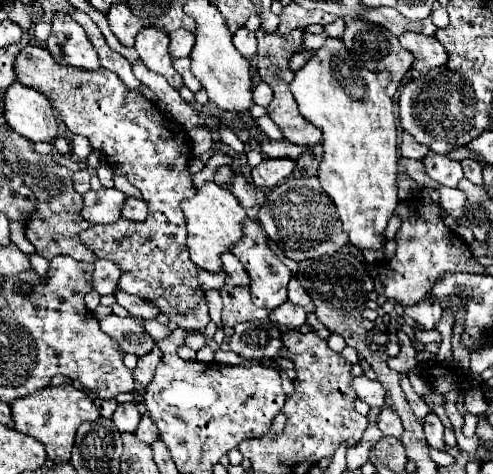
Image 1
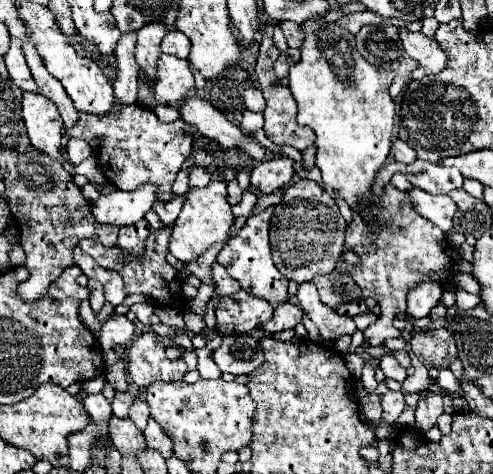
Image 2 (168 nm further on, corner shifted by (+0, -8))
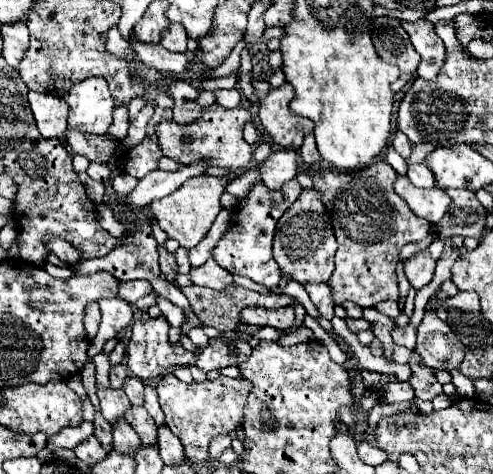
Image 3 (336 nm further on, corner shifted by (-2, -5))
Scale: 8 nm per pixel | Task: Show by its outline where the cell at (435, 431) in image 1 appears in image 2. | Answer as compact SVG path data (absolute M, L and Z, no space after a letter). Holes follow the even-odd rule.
M422 390L420 400L416 404L416 428L420 432L430 430L440 414L442 414L442 396L430 390Z

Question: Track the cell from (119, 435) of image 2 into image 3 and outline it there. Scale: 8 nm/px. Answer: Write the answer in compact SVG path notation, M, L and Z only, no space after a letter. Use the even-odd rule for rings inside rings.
M104 389L98 391L98 399L100 399L100 411L108 423L116 423L116 419L124 417L126 409L130 409L130 401L124 391Z

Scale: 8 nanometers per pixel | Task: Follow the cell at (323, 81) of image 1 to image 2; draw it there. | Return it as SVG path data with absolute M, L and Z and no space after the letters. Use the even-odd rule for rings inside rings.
M314 16L314 20L306 20L300 24L306 34L300 46L300 60L288 72L288 86L298 102L298 124L310 126L316 134L316 166L322 172L322 180L326 184L326 192L338 192L354 212L368 210L368 202L372 200L372 182L376 172L386 162L390 154L390 136L396 116L396 106L388 94L388 88L394 80L394 72L378 70L364 56L358 56L354 34L346 28L340 28L336 22L328 22L326 16Z

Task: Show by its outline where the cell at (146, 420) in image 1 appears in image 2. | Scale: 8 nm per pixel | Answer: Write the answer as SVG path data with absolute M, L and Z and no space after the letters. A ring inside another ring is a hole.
M136 400L134 406L130 406L130 420L132 420L140 430L144 430L146 424L148 424L148 418L150 418L148 404L146 404L144 400Z

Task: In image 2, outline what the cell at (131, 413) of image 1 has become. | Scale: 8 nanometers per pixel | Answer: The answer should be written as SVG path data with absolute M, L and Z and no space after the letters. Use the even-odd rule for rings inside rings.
M116 390L114 400L112 400L112 412L114 412L114 416L120 416L120 418L128 416L128 408L130 408L132 402L134 402L134 396L130 392L118 392Z

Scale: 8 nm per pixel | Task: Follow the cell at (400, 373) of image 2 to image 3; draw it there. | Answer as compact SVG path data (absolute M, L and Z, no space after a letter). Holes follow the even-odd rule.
M364 309L364 319L368 319L374 325L372 331L374 331L376 339L380 339L380 343L382 343L384 357L388 361L394 361L392 353L394 353L394 347L396 345L394 345L394 341L390 337L390 331L395 327L394 319L392 317L386 317L386 315L382 315L382 313L374 311L374 309Z

